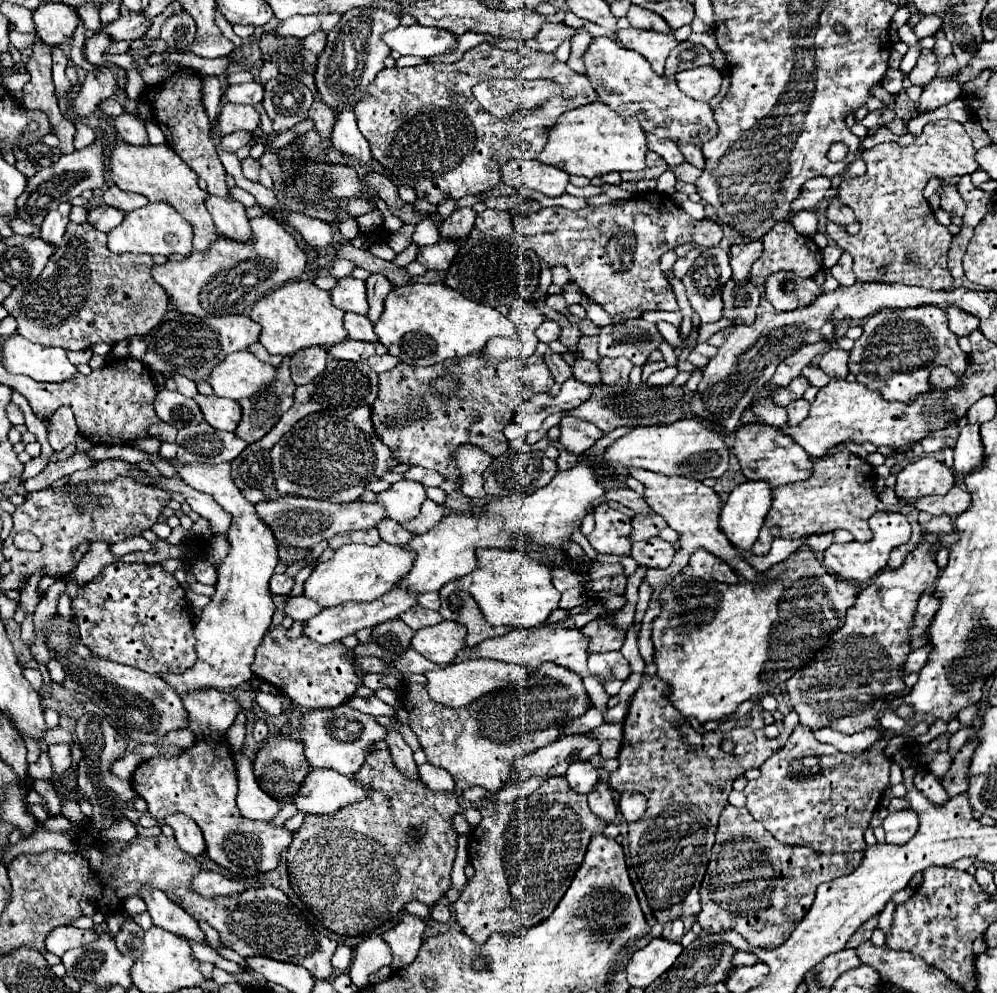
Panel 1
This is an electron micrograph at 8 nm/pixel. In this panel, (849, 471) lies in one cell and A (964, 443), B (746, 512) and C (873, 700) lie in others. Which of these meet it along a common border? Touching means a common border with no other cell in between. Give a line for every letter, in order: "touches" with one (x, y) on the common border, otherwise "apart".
A: apart
B: touches (764, 520)
C: touches (921, 533)

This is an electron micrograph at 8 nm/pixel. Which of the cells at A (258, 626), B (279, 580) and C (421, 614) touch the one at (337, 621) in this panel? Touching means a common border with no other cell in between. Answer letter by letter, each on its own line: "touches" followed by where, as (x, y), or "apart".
A: apart
B: apart
C: touches (406, 610)

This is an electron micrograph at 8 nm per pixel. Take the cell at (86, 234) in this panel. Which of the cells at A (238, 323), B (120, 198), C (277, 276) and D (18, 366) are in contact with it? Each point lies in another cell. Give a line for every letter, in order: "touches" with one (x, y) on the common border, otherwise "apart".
A: touches (160, 321)
B: apart
C: touches (158, 283)
D: touches (40, 343)

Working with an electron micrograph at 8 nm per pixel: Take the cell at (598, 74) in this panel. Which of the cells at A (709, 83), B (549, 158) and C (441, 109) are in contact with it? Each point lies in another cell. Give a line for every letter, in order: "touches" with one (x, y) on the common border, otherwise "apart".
A: touches (686, 93)
B: touches (623, 116)
C: touches (592, 86)

